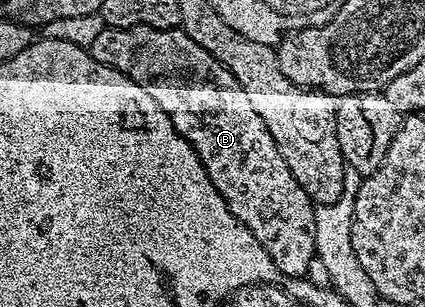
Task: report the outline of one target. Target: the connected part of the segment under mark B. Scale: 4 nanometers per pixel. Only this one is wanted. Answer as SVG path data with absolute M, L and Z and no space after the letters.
M141 22L96 23L85 47L97 62L105 62L124 72L167 119L172 134L191 151L201 166L207 187L213 190L223 209L247 233L248 238L255 243L255 248L271 263L273 270L277 270L281 279L288 282L302 281L302 276L313 268L313 196L307 185L295 177L281 150L273 142L269 130L265 130L257 110L253 110L253 102L249 102L249 94L245 94L245 86L241 86L241 78L226 68L213 54L213 50L205 46L205 42L197 42L197 38L193 38L193 34L189 34L189 30L182 26L166 28Z

